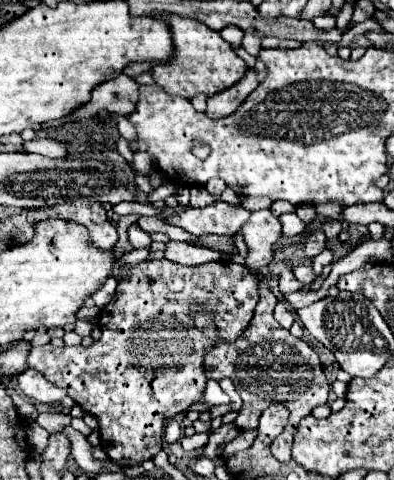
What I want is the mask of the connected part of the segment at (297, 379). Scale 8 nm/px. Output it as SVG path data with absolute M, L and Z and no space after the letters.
M263 282L259 284L259 294L261 298L255 308L255 316L249 324L249 330L243 332L243 338L235 342L225 342L217 338L215 344L205 352L203 364L207 378L217 382L229 378L235 384L239 396L243 398L243 406L235 418L239 430L255 428L259 412L265 410L271 402L281 402L287 406L287 410L291 412L289 422L285 430L271 442L271 452L279 462L289 462L291 442L297 432L297 426L301 418L311 414L315 406L327 404L329 382L323 374L317 352L305 340L295 338L289 330L281 328L273 318L273 308L277 304L277 298L269 292L269 288Z

